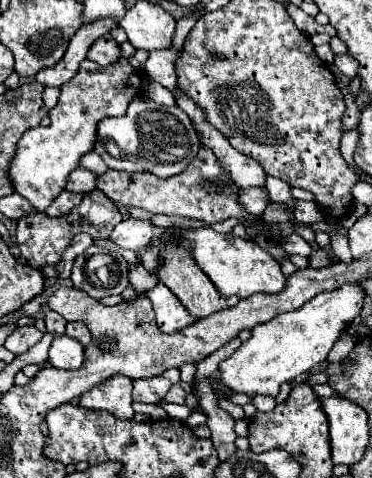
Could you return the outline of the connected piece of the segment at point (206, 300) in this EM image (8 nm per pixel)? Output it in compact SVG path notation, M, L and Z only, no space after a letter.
M175 243L175 245L161 247L161 251L163 251L163 267L159 269L159 281L163 285L167 285L177 295L177 299L189 311L189 315L193 315L195 319L203 319L203 317L209 317L209 315L213 315L217 311L235 307L239 303L239 299L225 299L215 289L215 285L211 283L211 279L193 263L193 259L185 251L185 247L181 247L179 243Z

